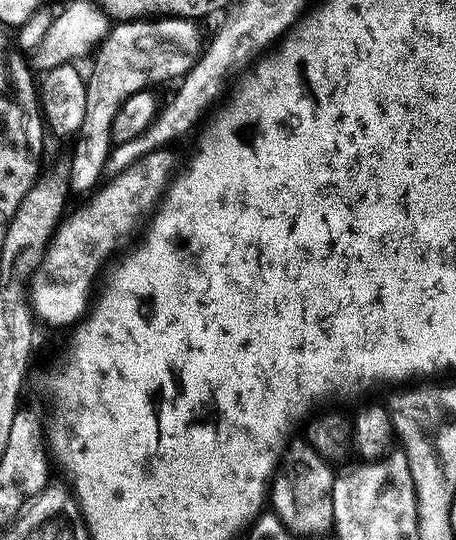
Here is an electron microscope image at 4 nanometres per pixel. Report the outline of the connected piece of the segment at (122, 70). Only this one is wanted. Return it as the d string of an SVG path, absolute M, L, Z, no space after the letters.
M165 16L119 22L108 31L98 47L95 65L91 76L86 77L85 122L81 122L74 137L75 149L69 155L71 165L70 191L90 194L104 179L107 155L112 150L111 123L113 114L121 110L121 102L129 94L137 94L154 89L154 84L163 84L166 80L178 81L199 59L199 27L194 20L183 20L180 16Z

